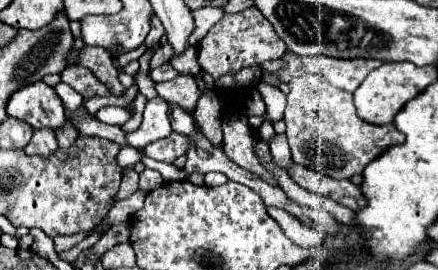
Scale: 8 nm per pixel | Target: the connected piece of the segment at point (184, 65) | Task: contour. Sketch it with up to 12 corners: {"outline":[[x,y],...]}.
{"outline":[[185,48],[169,64],[183,76],[197,76],[197,48]]}

